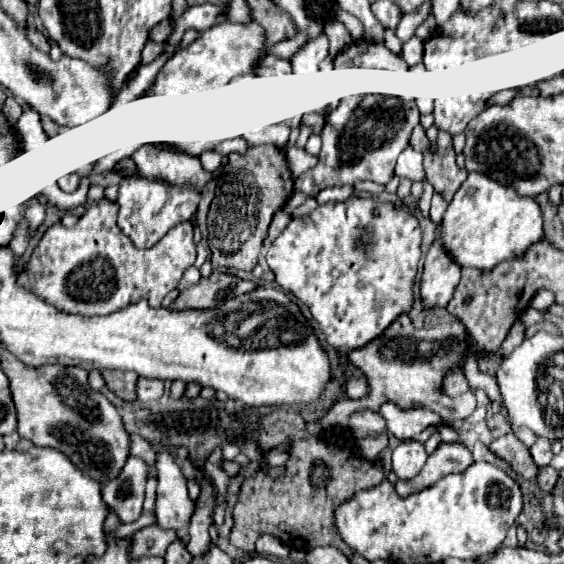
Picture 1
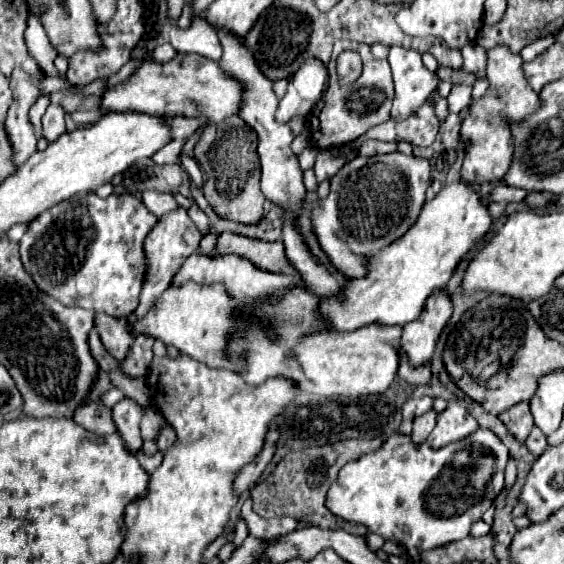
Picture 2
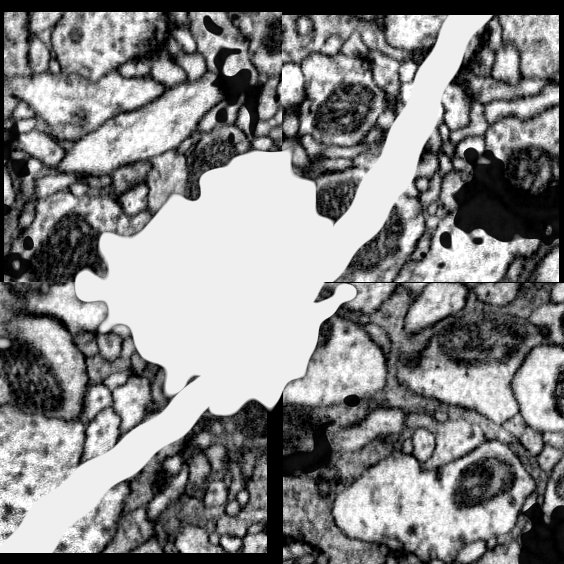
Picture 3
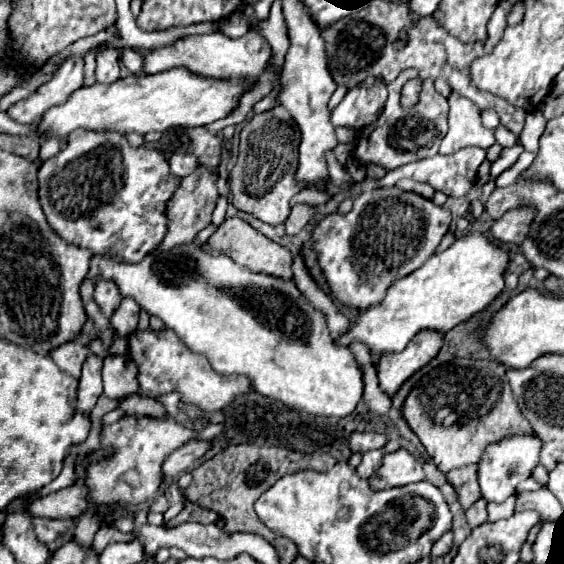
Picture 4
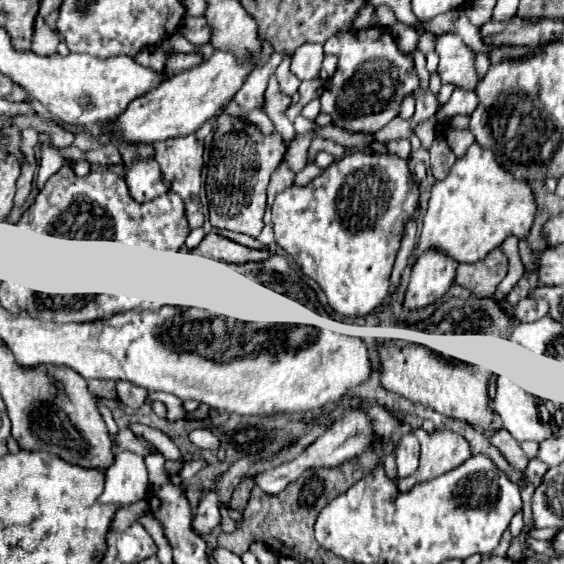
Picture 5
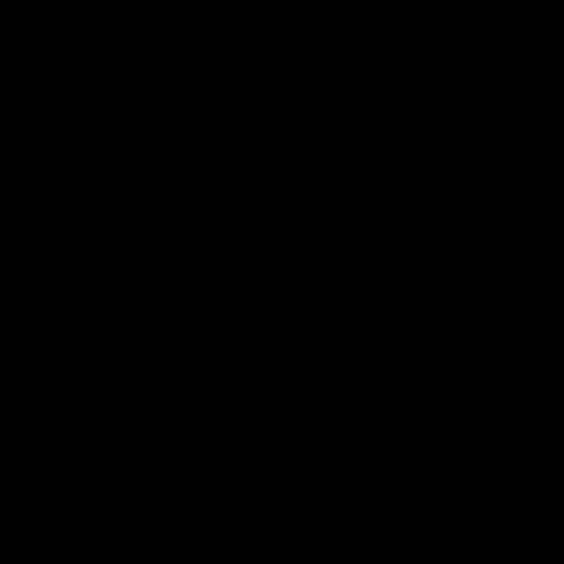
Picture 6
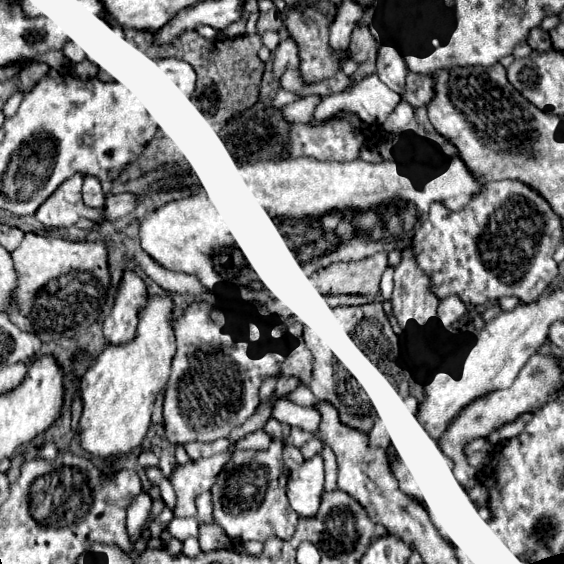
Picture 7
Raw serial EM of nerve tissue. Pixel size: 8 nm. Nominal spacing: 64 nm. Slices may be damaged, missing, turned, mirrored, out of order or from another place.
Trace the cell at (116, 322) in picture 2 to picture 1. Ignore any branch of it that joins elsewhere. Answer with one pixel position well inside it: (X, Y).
(148, 391)

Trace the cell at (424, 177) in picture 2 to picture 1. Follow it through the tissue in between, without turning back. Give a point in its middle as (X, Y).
(353, 263)

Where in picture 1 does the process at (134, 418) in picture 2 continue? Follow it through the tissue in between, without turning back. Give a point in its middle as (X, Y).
(125, 494)

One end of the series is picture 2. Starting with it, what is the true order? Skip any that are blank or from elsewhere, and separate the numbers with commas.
2, 4, 7, 3, 5, 1

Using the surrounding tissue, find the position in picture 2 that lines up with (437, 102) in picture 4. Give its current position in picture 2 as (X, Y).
(377, 64)

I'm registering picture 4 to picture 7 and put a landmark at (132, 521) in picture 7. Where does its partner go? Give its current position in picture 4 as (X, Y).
(517, 174)

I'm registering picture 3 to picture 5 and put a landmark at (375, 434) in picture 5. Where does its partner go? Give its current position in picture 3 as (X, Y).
(386, 429)

